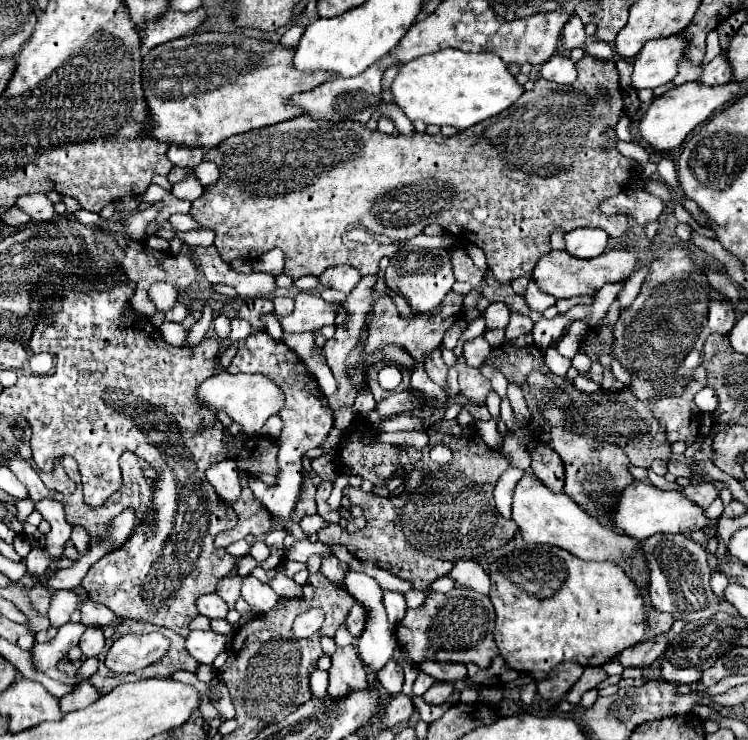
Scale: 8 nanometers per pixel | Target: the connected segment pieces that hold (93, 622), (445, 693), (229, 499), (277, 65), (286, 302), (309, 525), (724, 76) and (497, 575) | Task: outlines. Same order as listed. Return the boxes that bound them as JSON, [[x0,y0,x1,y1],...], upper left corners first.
[[80,599,116,627],[424,683,454,705],[206,459,242,505],[142,33,334,149],[274,297,294,317],[300,515,328,537],[698,55,732,85],[490,545,646,667]]

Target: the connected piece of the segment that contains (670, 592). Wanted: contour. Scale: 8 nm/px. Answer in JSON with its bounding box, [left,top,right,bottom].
[642,533,718,617]

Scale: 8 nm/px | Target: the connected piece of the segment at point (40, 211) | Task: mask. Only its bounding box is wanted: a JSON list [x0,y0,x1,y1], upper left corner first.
[14,193,56,221]

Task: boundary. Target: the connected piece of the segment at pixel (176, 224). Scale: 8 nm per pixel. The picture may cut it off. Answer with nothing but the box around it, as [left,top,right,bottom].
[170,215,198,231]

